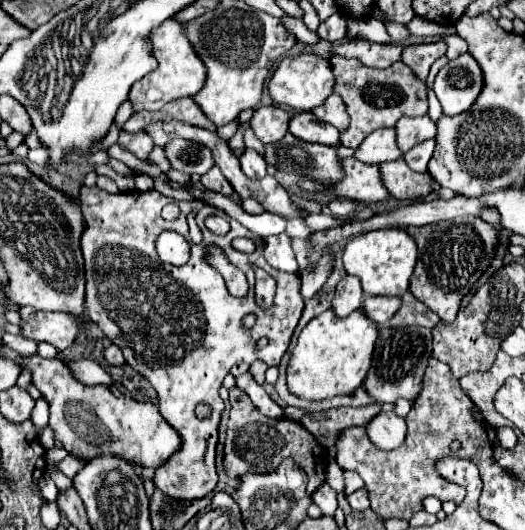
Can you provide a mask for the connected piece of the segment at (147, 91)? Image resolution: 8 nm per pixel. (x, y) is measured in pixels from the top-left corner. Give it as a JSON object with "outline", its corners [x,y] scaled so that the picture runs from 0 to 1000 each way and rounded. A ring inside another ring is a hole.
{"outline":[[[316,36],[309,51],[297,51],[286,62],[286,81],[290,81],[290,104],[301,115],[301,130],[290,134],[286,142],[274,142],[263,157],[255,157],[248,172],[248,194],[255,213],[259,209],[301,209],[316,194],[343,187],[343,183],[366,183],[381,172],[381,164],[392,153],[392,126],[381,115],[381,108],[370,100],[370,89],[350,66],[347,43],[331,36]]]}

